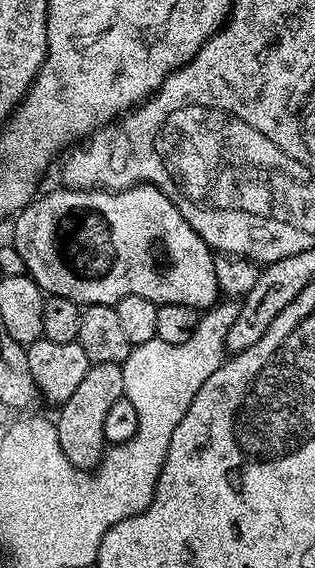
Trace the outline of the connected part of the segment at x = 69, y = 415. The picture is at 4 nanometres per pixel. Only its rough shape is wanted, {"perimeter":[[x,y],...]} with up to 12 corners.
{"perimeter":[[91,364],[57,409],[60,450],[93,469],[104,417],[123,395],[121,364]]}

